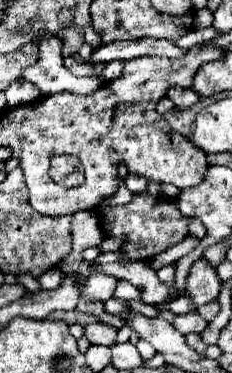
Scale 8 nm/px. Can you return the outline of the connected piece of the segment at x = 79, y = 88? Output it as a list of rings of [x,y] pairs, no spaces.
[[[38,33],[38,66],[22,69],[18,78],[34,83],[42,95],[52,95],[58,91],[70,91],[76,95],[94,93],[104,81],[95,77],[75,77],[64,65],[62,39],[54,35]]]

